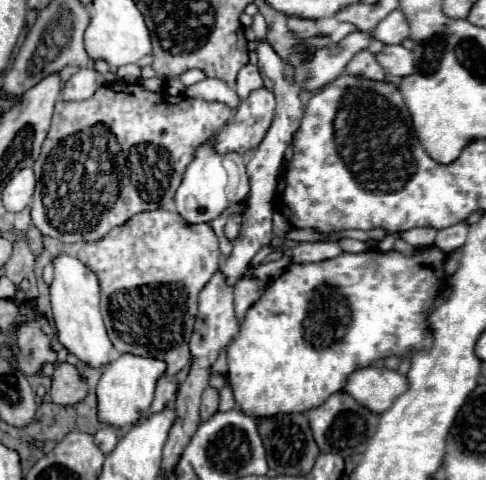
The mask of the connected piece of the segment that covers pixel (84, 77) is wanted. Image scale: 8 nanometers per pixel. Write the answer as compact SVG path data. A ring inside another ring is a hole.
M83 67L67 81L65 89L61 91L61 99L63 101L83 101L83 99L89 99L105 83L107 81L105 81L105 77L99 71L95 71L91 67Z

